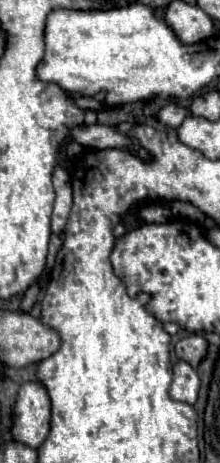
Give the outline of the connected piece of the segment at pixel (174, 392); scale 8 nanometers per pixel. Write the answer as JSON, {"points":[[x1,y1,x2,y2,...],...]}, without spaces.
{"points":[[178,361,174,365,174,379,172,379,172,387,170,387,170,397,176,401,184,401,184,403,194,405,198,399,198,389,200,389,200,379,198,379,196,371,186,361]]}

